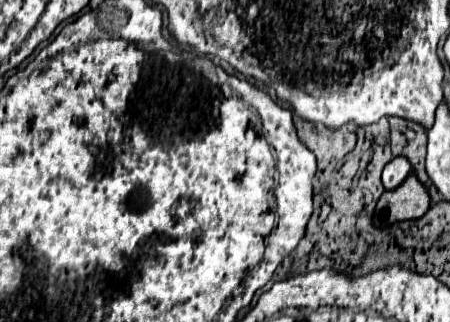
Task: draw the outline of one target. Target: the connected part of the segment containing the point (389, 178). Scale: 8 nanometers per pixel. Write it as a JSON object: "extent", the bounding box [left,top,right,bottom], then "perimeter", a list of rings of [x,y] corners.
{"extent":[382,155,412,189],"perimeter":[[[404,155],[394,157],[384,167],[384,173],[382,173],[382,185],[384,185],[384,189],[396,189],[406,179],[406,175],[410,173],[410,169],[412,169],[410,161]]]}

